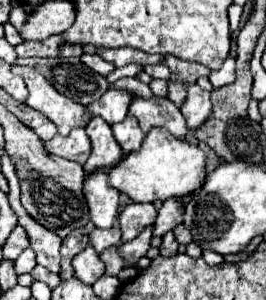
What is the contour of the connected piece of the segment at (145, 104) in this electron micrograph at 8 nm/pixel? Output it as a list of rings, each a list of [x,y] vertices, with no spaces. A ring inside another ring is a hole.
[[[134,98],[130,102],[128,114],[140,122],[140,128],[144,132],[150,132],[154,126],[164,126],[178,138],[184,138],[188,134],[186,118],[168,98]]]

